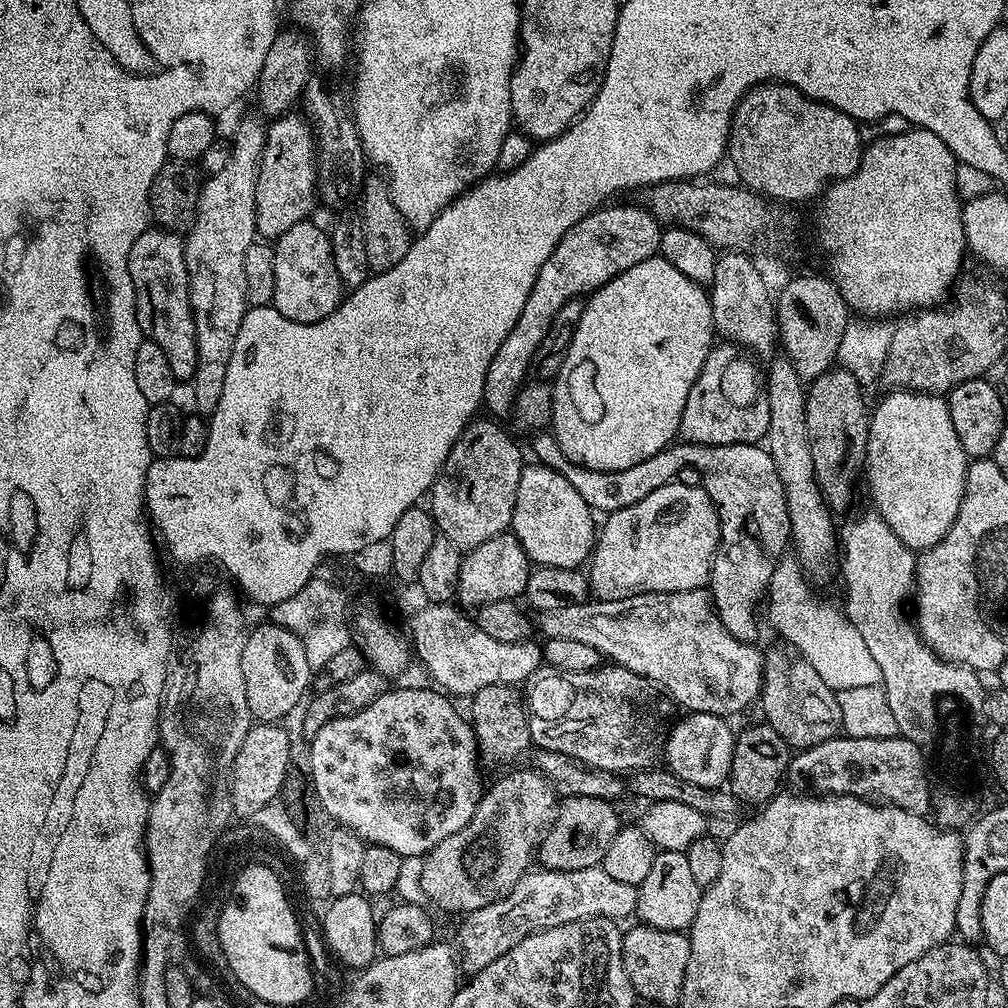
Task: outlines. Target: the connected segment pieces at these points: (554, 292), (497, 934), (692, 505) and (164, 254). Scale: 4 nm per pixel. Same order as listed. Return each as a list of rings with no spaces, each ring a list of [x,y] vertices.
[[[615,204],[601,206],[577,222],[558,242],[558,246],[554,246],[554,254],[546,258],[546,266],[538,270],[534,290],[530,290],[530,298],[526,298],[526,306],[522,306],[522,314],[518,314],[514,330],[506,334],[502,346],[498,346],[498,354],[494,354],[494,362],[490,362],[490,370],[486,370],[483,407],[489,408],[493,417],[511,417],[516,395],[528,376],[534,350],[538,350],[542,338],[548,336],[554,314],[558,314],[566,302],[595,292],[622,274],[622,270],[630,270],[630,266],[646,262],[646,258],[659,253],[660,221],[638,204]]]
[[[597,866],[590,869],[570,870],[569,872],[552,872],[547,870],[529,870],[513,886],[508,893],[490,906],[482,906],[482,910],[474,910],[463,917],[460,924],[460,944],[458,943],[458,963],[460,971],[464,974],[481,972],[490,962],[502,958],[506,950],[518,946],[522,938],[535,932],[541,932],[554,926],[562,926],[566,922],[574,922],[582,918],[601,916],[607,920],[623,921],[623,916],[632,916],[636,910],[637,885],[618,882],[604,872],[603,867]]]
[[[662,482],[642,502],[607,513],[605,524],[598,528],[590,557],[592,569],[587,569],[588,587],[598,600],[621,600],[651,592],[685,592],[707,585],[712,572],[712,559],[720,544],[720,519],[716,504],[701,486],[684,486],[677,482]]]
[[[149,226],[130,246],[130,278],[136,295],[136,317],[141,333],[166,354],[178,382],[191,381],[198,366],[196,327],[184,257],[185,237],[159,226]]]

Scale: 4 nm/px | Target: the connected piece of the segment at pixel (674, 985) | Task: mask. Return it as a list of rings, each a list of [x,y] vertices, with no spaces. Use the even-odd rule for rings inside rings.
[[[637,923],[635,927],[623,933],[622,966],[626,966],[626,978],[630,978],[641,1001],[679,1005],[686,966],[690,962],[690,942],[687,935],[674,930],[649,928],[642,923]]]

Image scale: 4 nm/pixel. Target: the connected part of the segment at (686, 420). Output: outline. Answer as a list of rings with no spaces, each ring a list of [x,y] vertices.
[[[720,342],[712,347],[710,354],[706,358],[706,362],[702,362],[702,370],[698,374],[698,378],[694,382],[694,386],[690,386],[690,398],[686,398],[686,406],[682,410],[682,422],[678,433],[681,441],[689,444],[754,444],[763,441],[768,434],[770,426],[770,398],[768,397],[768,381],[766,372],[763,367],[759,368],[755,364],[757,361],[745,349],[731,343]]]

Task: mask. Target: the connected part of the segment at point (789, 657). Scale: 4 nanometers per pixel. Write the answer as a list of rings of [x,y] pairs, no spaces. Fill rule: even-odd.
[[[765,651],[764,680],[758,704],[762,706],[765,723],[776,730],[791,749],[803,750],[839,735],[842,712],[836,690],[826,685],[810,662],[799,654],[789,653]]]

